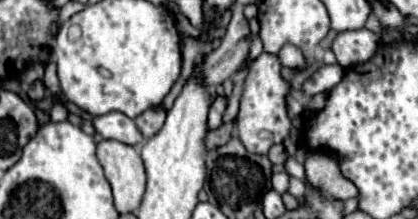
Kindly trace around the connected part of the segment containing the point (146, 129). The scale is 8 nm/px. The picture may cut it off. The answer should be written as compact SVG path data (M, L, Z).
M157 107L157 109L147 109L145 113L141 113L139 117L135 117L135 125L137 125L137 129L141 131L141 135L145 137L145 139L149 139L149 137L153 137L161 127L163 127L163 123L165 123L165 109L161 109L161 107Z

